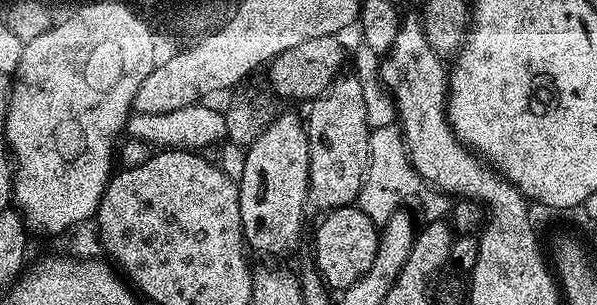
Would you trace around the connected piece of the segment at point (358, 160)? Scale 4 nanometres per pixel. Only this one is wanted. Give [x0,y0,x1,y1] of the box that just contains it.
[304,73,371,213]

